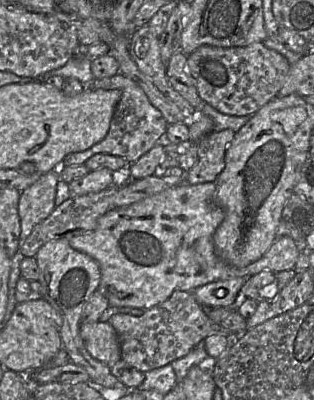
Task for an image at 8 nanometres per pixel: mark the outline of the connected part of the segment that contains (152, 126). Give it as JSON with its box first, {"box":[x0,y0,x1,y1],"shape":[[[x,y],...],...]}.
{"box":[62,73,169,166],"shape":[[[118,73],[107,78],[93,79],[90,83],[83,85],[84,88],[95,90],[120,90],[121,98],[115,108],[106,137],[85,151],[68,154],[64,158],[62,166],[84,165],[89,158],[101,153],[121,157],[129,164],[132,164],[165,139],[165,133],[169,124],[162,113],[150,103],[141,87],[128,77]]]}

